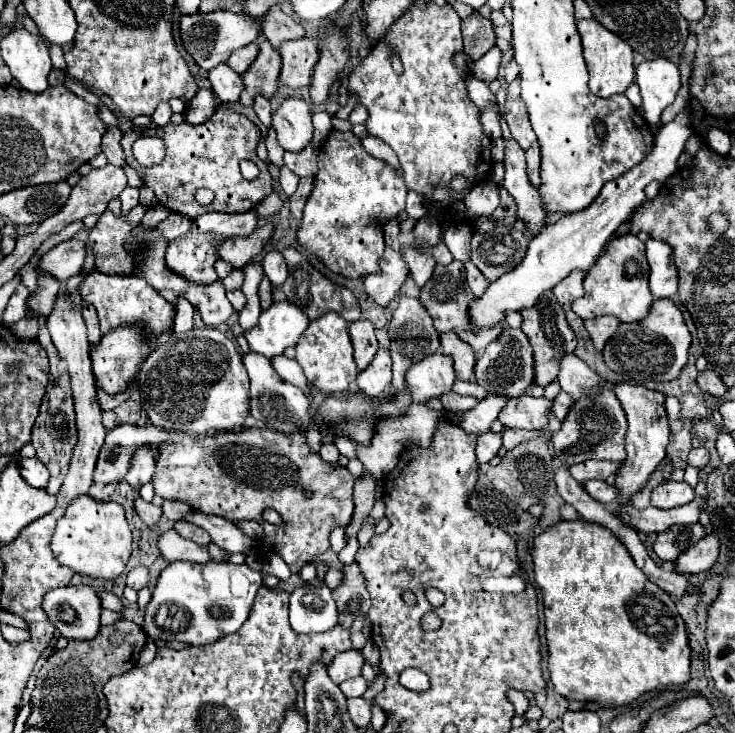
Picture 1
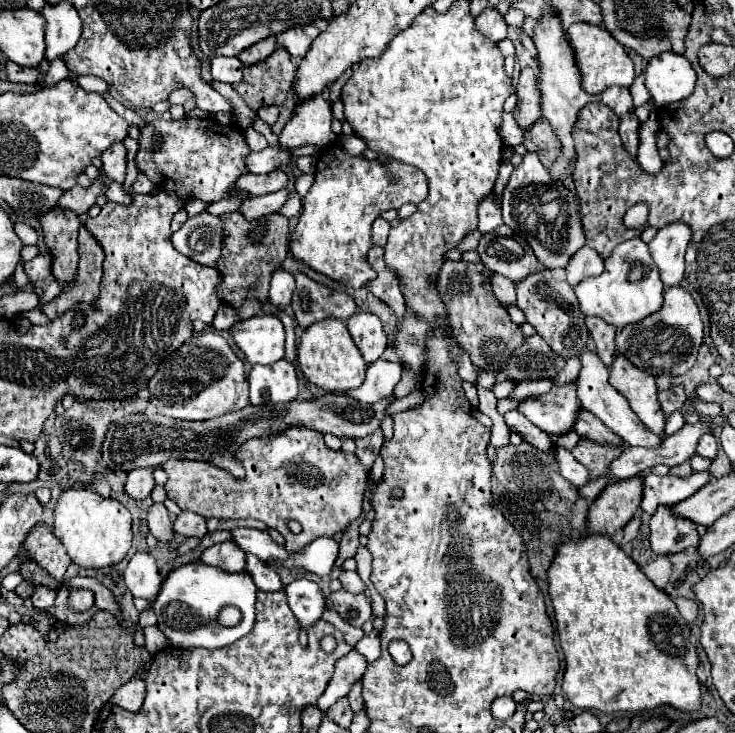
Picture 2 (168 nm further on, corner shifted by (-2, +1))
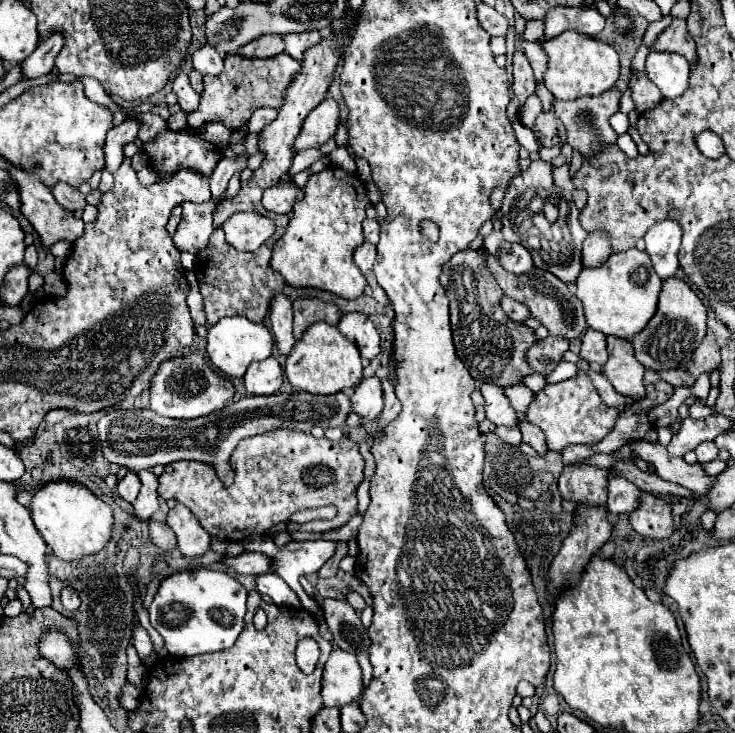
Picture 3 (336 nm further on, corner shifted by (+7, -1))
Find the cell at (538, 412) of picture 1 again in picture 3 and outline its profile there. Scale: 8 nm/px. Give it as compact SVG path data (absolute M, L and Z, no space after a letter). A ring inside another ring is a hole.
M580 372L576 378L558 384L548 384L542 392L536 394L526 412L526 418L542 428L542 432L546 434L546 446L554 452L562 452L566 446L574 444L598 444L614 428L618 416L620 412L616 408L606 406L602 402L592 380L584 372Z

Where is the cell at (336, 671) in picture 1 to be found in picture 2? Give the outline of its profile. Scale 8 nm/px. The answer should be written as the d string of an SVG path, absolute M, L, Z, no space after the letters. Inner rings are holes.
M351 650L347 656L343 656L337 664L335 664L335 674L327 686L327 690L321 694L321 698L317 700L317 706L325 712L329 710L339 698L343 698L351 686L363 678L365 674L365 668L367 668L367 662L365 658L357 652L357 650Z

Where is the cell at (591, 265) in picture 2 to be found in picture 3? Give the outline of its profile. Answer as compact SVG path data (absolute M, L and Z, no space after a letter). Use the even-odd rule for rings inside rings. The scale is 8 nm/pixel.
M600 230L588 232L588 238L584 240L584 250L582 250L584 266L586 268L602 266L610 254L612 254L610 236L606 236L606 232L600 232Z

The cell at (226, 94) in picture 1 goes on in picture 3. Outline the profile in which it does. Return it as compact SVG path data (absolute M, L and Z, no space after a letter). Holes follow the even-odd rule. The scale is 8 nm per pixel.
M204 44L202 48L198 48L192 54L192 66L200 74L212 74L212 76L216 76L224 68L224 60L222 60L222 56L214 48L210 48L210 44Z

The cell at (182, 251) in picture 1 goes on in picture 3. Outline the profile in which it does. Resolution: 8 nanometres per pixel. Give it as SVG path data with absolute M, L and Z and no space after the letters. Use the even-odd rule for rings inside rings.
M212 198L204 204L194 202L182 202L182 222L178 224L174 238L174 244L178 250L198 252L206 246L212 230L212 212L218 206L220 198Z

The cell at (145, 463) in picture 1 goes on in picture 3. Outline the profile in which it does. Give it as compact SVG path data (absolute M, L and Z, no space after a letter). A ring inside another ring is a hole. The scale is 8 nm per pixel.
M128 472L128 474L118 482L118 486L116 486L116 494L118 494L122 500L130 502L130 504L136 500L138 492L140 492L140 480L138 480L138 476L136 476L134 472Z

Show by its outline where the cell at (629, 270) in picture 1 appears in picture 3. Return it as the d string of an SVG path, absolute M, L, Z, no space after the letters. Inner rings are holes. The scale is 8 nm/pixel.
M636 248L614 252L602 266L582 270L576 280L576 296L584 304L588 326L606 336L614 334L620 338L636 336L650 322L656 312L660 288L662 280L654 272L650 256Z

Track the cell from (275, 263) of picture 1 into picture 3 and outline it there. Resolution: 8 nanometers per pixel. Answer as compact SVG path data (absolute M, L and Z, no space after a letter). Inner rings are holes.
M284 294L274 296L270 304L270 322L272 322L272 334L276 338L278 352L282 356L288 356L296 340L292 336L292 302Z

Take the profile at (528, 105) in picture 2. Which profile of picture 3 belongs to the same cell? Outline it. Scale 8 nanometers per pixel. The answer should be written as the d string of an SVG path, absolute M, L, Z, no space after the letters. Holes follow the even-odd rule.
M522 50L514 52L512 64L514 64L512 90L514 90L516 98L520 102L524 102L530 94L536 92L536 82L534 82L534 76L532 76L532 66L530 66L530 62L528 62L528 58L526 58L526 54Z

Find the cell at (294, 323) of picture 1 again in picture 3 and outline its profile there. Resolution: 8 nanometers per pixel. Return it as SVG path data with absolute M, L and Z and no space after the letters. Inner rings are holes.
M242 316L222 318L218 324L214 324L208 330L206 340L208 340L206 354L208 354L210 362L216 368L220 368L222 374L226 374L228 378L242 378L246 368L250 366L250 362L268 358L272 354L272 346L274 346L274 338L264 324L254 324Z

